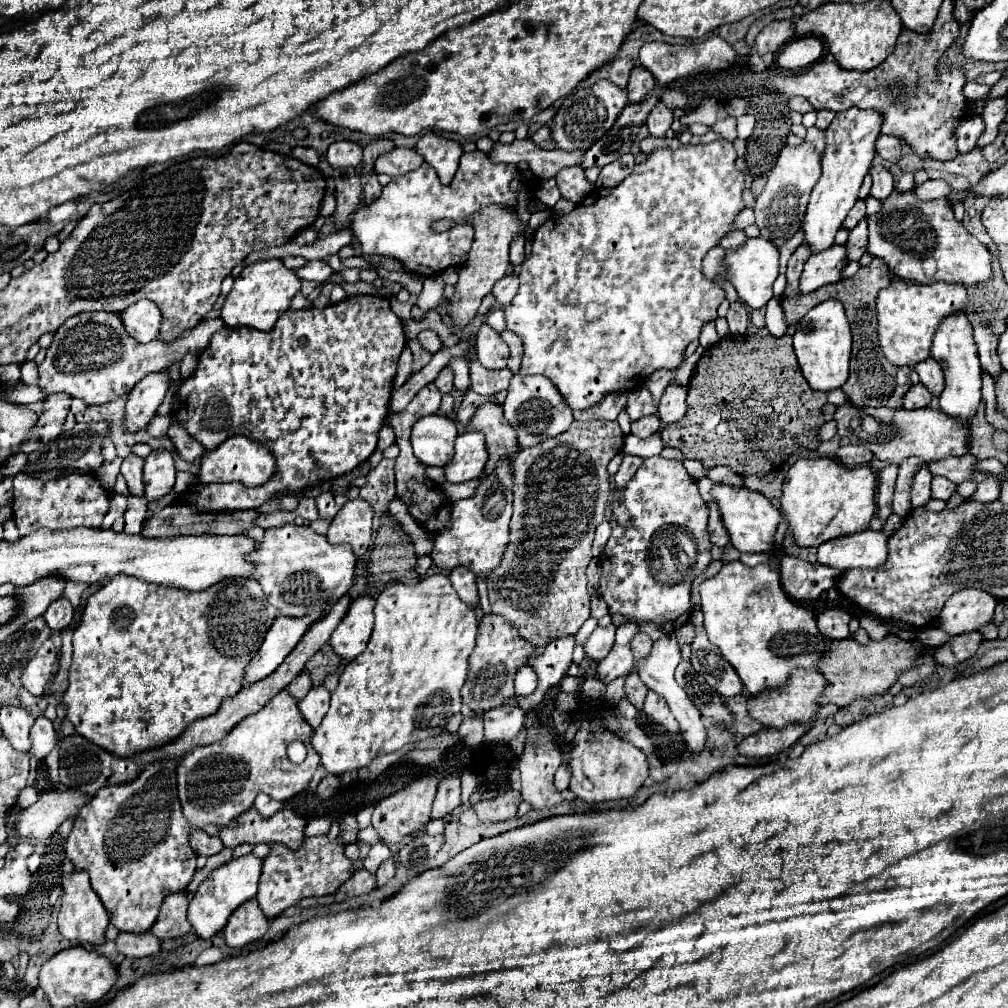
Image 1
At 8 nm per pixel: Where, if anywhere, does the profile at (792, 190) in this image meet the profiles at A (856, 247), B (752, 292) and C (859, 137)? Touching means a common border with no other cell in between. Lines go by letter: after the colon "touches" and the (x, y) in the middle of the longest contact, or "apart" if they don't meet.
A: apart
B: touches (770, 242)
C: touches (811, 190)

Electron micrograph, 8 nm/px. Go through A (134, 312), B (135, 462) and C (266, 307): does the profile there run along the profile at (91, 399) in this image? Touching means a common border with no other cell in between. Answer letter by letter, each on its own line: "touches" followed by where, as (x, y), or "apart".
A: touches (132, 335)
B: apart
C: touches (224, 321)

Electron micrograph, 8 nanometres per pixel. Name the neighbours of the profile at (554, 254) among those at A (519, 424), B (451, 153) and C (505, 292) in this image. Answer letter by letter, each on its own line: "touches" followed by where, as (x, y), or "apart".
A: touches (550, 382)
B: apart
C: touches (515, 294)

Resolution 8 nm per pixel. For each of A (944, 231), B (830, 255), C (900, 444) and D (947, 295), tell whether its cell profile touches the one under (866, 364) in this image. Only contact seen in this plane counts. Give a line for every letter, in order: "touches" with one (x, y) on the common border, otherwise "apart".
A: touches (886, 264)
B: touches (814, 289)
C: touches (874, 406)
D: touches (877, 328)

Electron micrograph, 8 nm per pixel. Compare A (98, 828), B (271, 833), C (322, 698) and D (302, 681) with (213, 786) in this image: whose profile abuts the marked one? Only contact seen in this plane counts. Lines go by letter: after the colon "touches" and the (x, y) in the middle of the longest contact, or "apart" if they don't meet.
A: touches (178, 797)
B: touches (237, 817)
C: touches (303, 716)
D: touches (290, 695)

